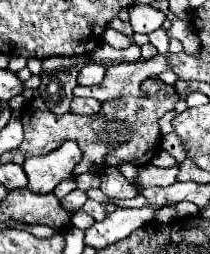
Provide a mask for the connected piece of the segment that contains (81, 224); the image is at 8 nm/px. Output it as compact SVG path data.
M78 209L75 211L75 214L71 219L71 223L73 226L81 230L86 230L95 223L95 220L87 213L83 212L83 210Z

